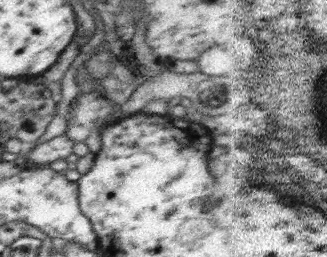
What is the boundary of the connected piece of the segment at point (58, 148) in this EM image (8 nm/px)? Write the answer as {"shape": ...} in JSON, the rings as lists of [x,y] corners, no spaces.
{"shape":[[[62,134],[34,146],[25,159],[31,167],[48,167],[48,164],[69,157],[73,153],[74,145],[72,139],[69,139],[66,134]]]}

